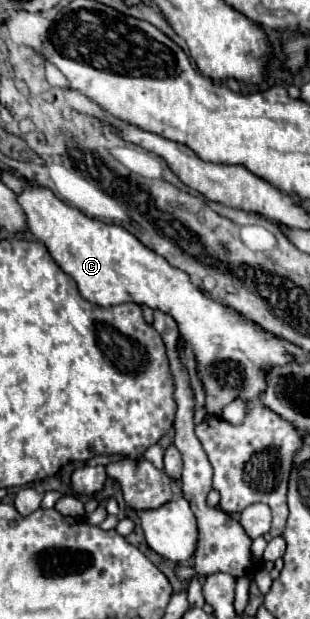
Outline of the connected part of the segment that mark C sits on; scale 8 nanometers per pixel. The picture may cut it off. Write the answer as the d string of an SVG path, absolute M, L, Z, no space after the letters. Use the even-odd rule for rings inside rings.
M24 185L22 195L18 195L18 203L24 209L28 217L28 229L32 235L42 241L52 259L76 281L78 291L84 299L90 303L96 303L100 307L112 307L120 303L136 303L146 305L150 309L162 311L178 323L180 339L184 347L188 347L196 357L196 371L206 391L206 403L204 409L208 415L222 415L222 409L232 403L234 399L242 399L244 405L250 401L256 401L266 391L266 377L276 365L286 365L294 361L294 355L290 351L290 345L280 337L268 337L266 331L262 331L260 325L254 321L238 317L234 311L224 307L222 303L210 299L204 295L188 277L188 273L172 267L164 257L158 257L158 253L150 251L146 245L142 245L132 233L128 233L124 227L114 223L104 223L100 219L88 219L78 209L70 209L64 201L60 201L50 189L36 187L36 185Z

